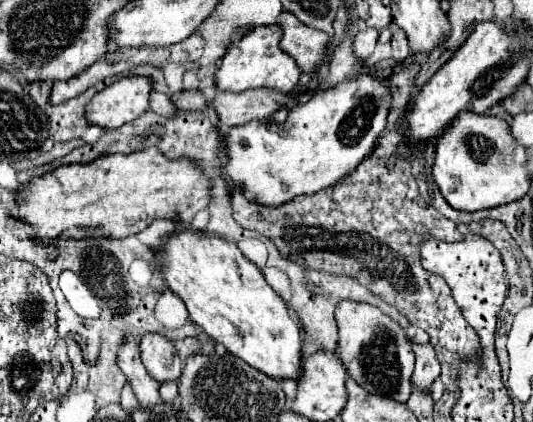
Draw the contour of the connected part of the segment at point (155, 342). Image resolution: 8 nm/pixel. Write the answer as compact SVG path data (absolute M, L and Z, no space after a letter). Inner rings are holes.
M150 333L140 341L140 357L152 379L160 385L180 379L182 361L174 349L174 343L158 333Z

